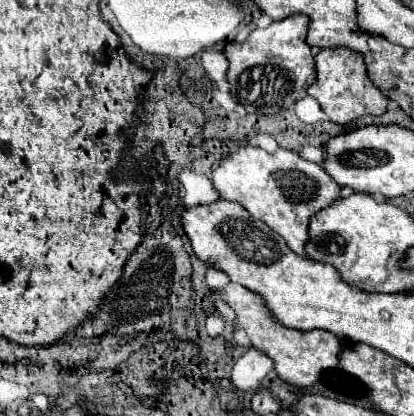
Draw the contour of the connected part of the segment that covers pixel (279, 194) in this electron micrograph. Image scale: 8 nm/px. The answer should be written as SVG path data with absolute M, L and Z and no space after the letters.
M252 145L238 147L238 151L226 155L212 171L212 181L222 199L242 203L252 217L264 221L270 229L284 237L288 247L300 257L306 257L304 247L308 243L310 217L340 199L342 191L342 187L318 163L306 161L288 149L266 153Z

